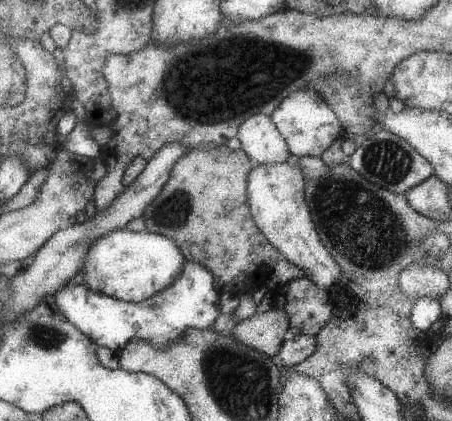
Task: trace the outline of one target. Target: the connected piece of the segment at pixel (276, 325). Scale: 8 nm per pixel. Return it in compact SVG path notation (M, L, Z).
M270 307L265 312L254 313L236 323L230 334L242 344L275 356L288 328L288 316L282 308Z

